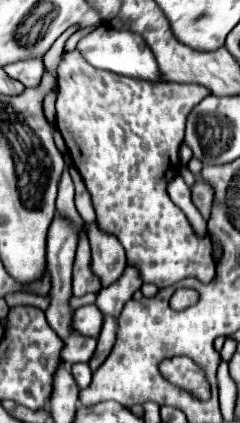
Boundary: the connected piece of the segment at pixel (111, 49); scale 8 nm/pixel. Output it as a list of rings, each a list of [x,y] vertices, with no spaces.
[[[107,26],[97,28],[95,32],[91,32],[89,36],[85,36],[79,46],[81,54],[85,56],[85,60],[89,60],[89,64],[93,64],[95,68],[101,70],[109,70],[121,76],[129,76],[129,78],[139,78],[139,80],[161,80],[161,70],[157,68],[157,60],[155,54],[151,52],[151,48],[145,44],[141,34],[129,32],[129,30],[113,30]]]

